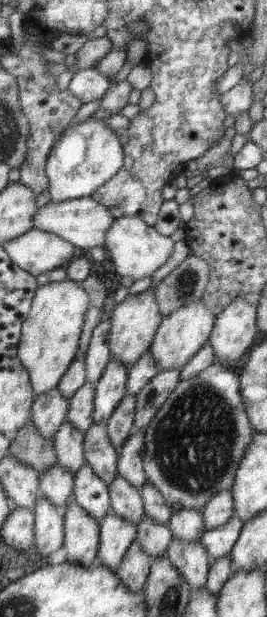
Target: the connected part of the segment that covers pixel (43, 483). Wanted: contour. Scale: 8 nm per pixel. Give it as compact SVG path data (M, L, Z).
M53 465L45 468L38 474L39 491L53 507L65 510L67 501L72 497L74 473L61 467Z

